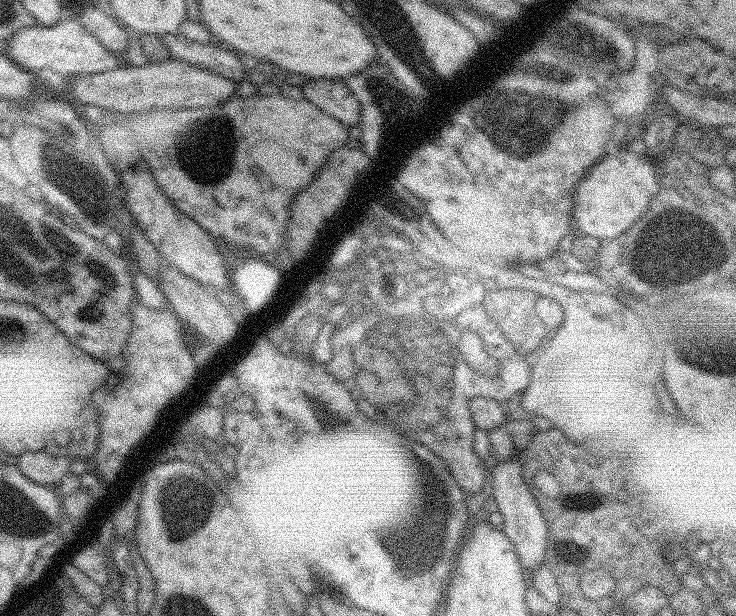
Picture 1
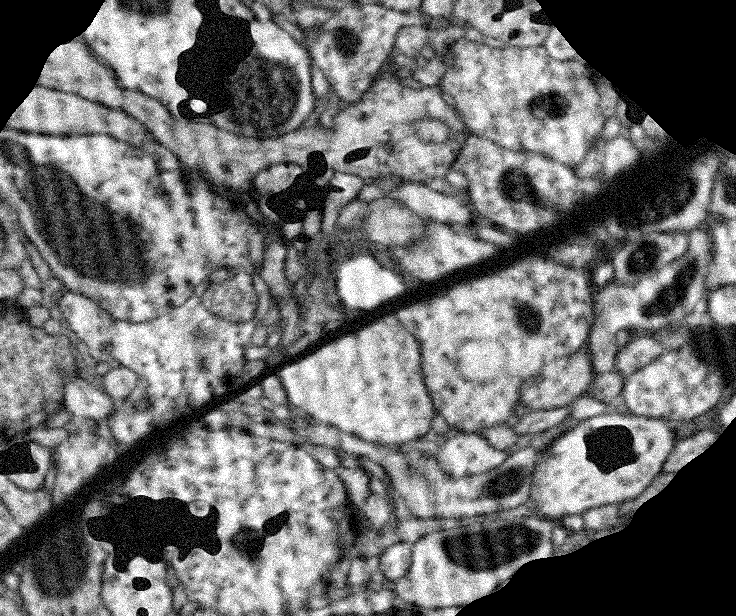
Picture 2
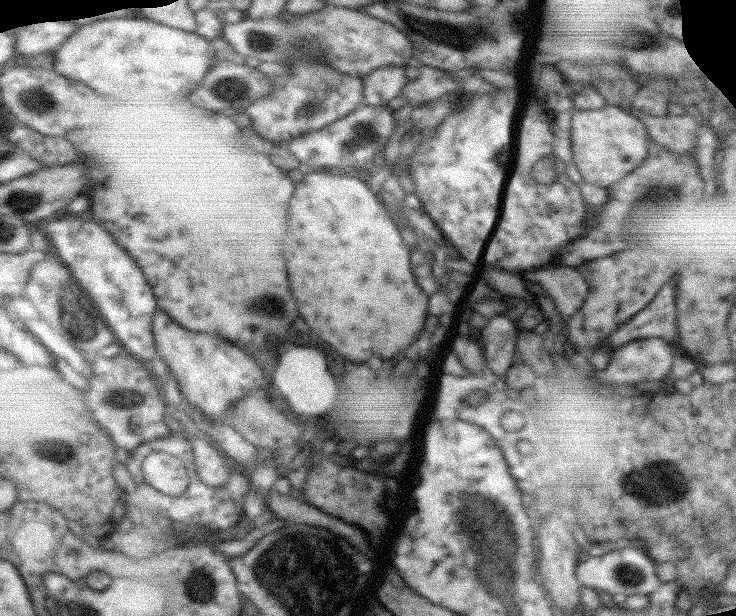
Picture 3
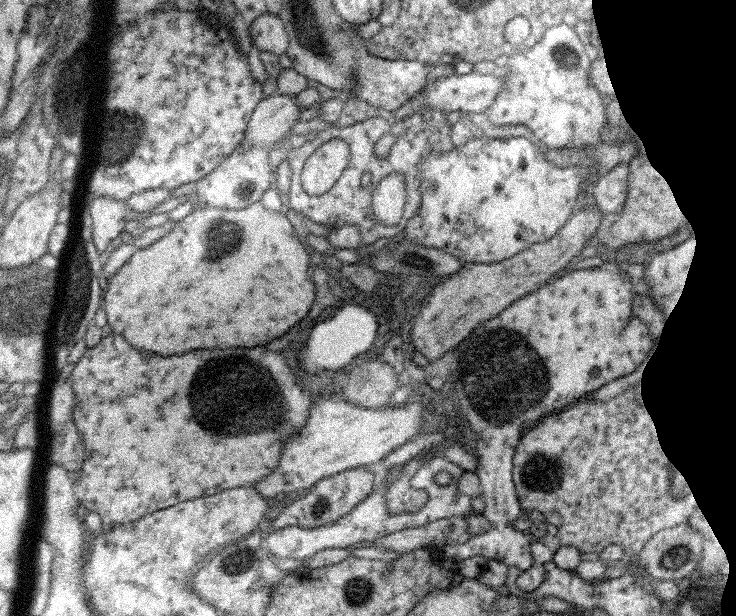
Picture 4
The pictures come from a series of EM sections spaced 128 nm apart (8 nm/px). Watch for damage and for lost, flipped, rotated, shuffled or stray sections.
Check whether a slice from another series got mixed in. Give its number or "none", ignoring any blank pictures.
none

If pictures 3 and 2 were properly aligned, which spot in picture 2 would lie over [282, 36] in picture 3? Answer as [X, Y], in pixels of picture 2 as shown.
[503, 550]

